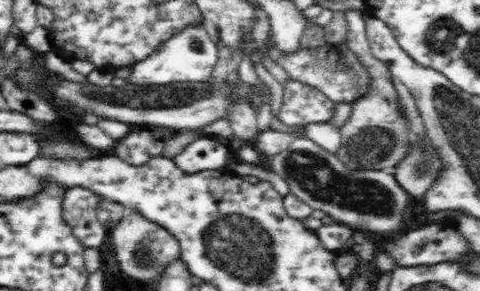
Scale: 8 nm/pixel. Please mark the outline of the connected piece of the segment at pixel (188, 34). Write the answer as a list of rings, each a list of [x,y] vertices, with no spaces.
[[[204,24],[187,27],[182,33],[170,37],[153,54],[132,66],[127,81],[137,85],[157,85],[171,82],[204,82],[211,77],[218,62],[219,49],[214,45]]]

